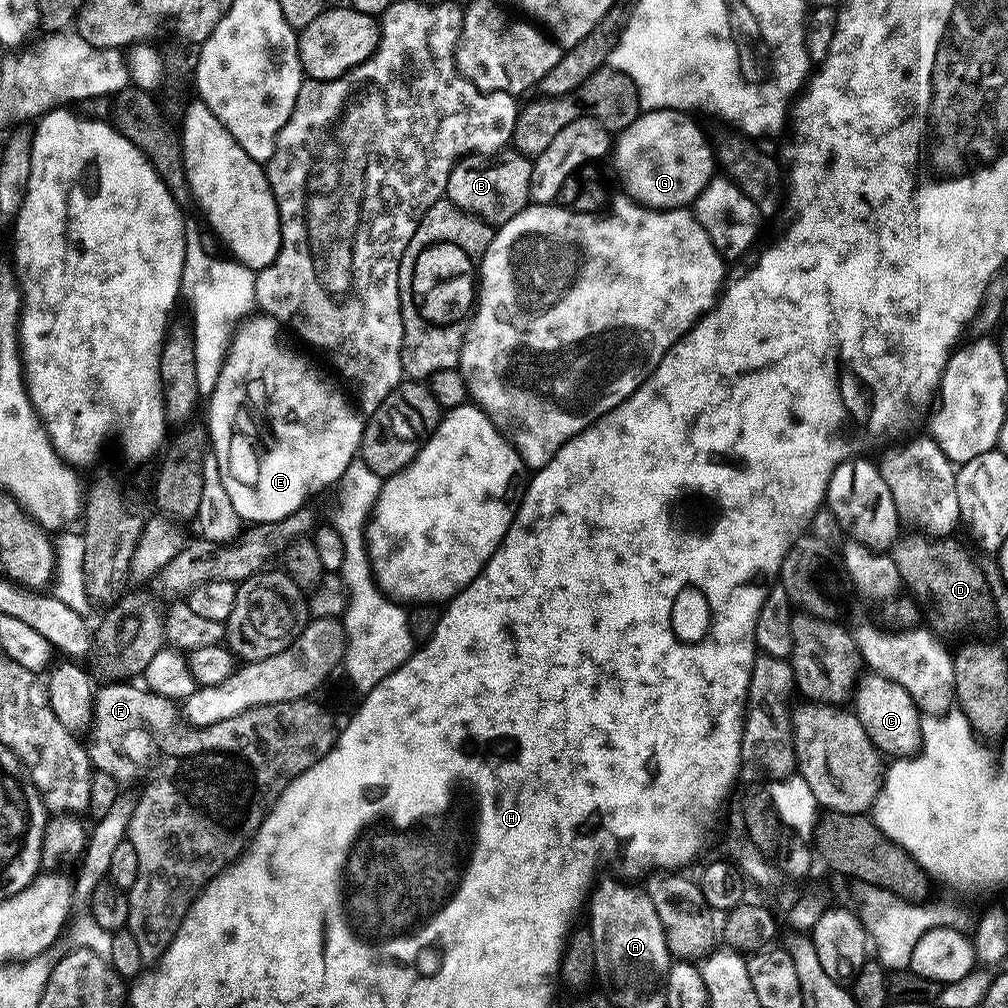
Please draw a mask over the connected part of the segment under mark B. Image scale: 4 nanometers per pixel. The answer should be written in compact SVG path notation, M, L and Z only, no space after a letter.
M504 150L487 158L465 158L450 174L446 198L485 224L505 224L528 207L532 199L532 166L529 157L515 150Z

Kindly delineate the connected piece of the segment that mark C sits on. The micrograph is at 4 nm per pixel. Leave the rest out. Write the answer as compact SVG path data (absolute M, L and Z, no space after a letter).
M875 674L865 675L854 693L854 711L876 749L885 757L914 757L921 751L922 713L910 694L893 680Z

